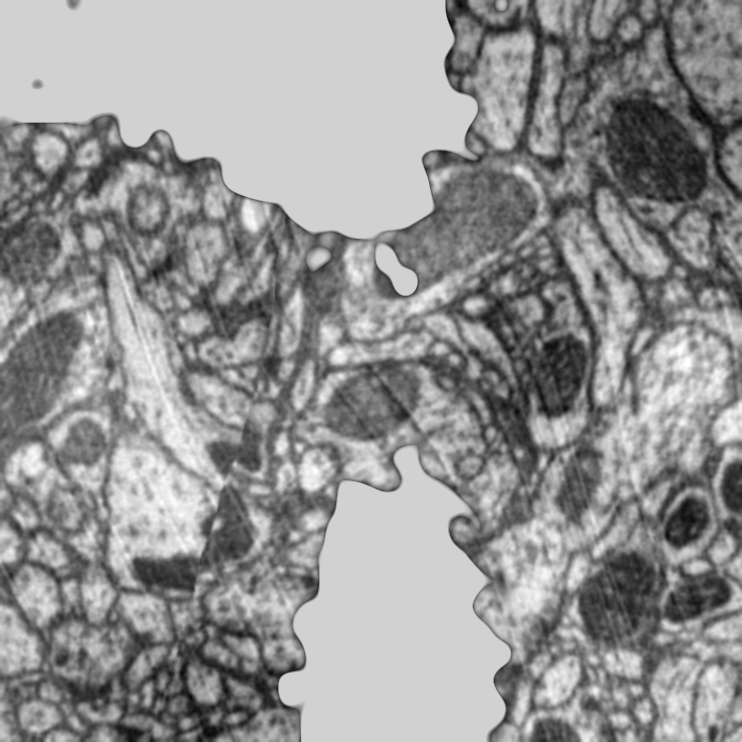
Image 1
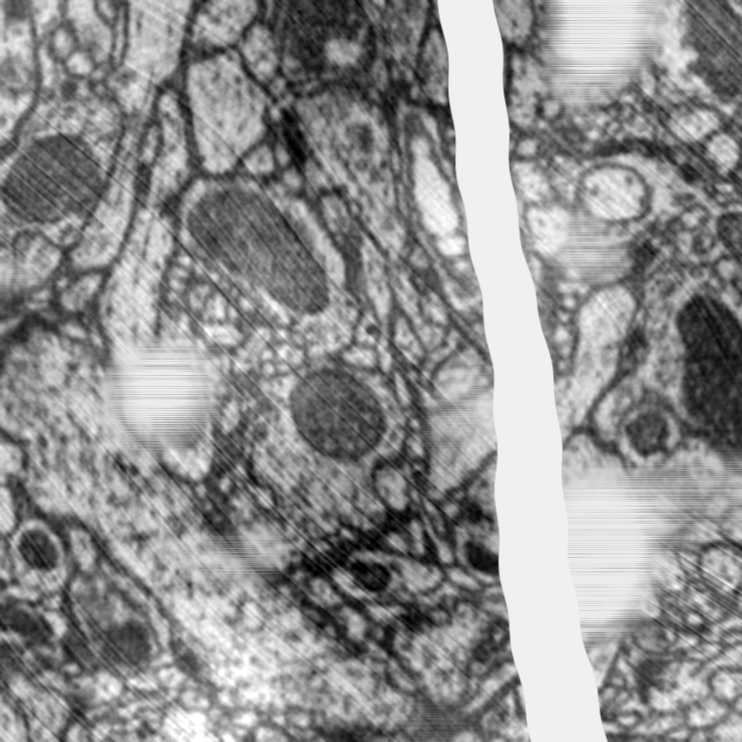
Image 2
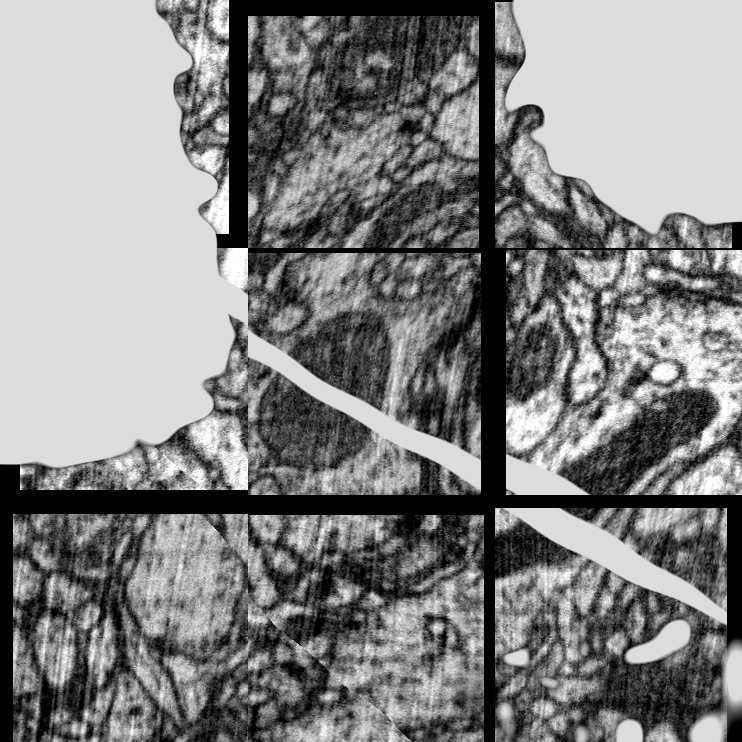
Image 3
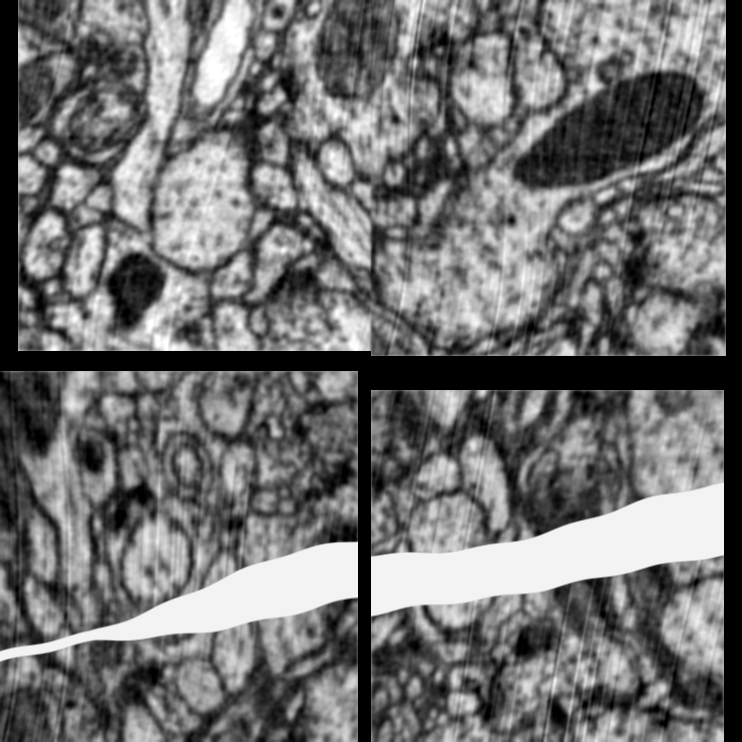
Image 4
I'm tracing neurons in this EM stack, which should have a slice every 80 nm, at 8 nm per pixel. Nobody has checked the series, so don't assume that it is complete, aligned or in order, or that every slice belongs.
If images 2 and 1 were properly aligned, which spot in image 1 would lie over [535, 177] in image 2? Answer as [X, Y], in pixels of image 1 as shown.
[213, 196]

